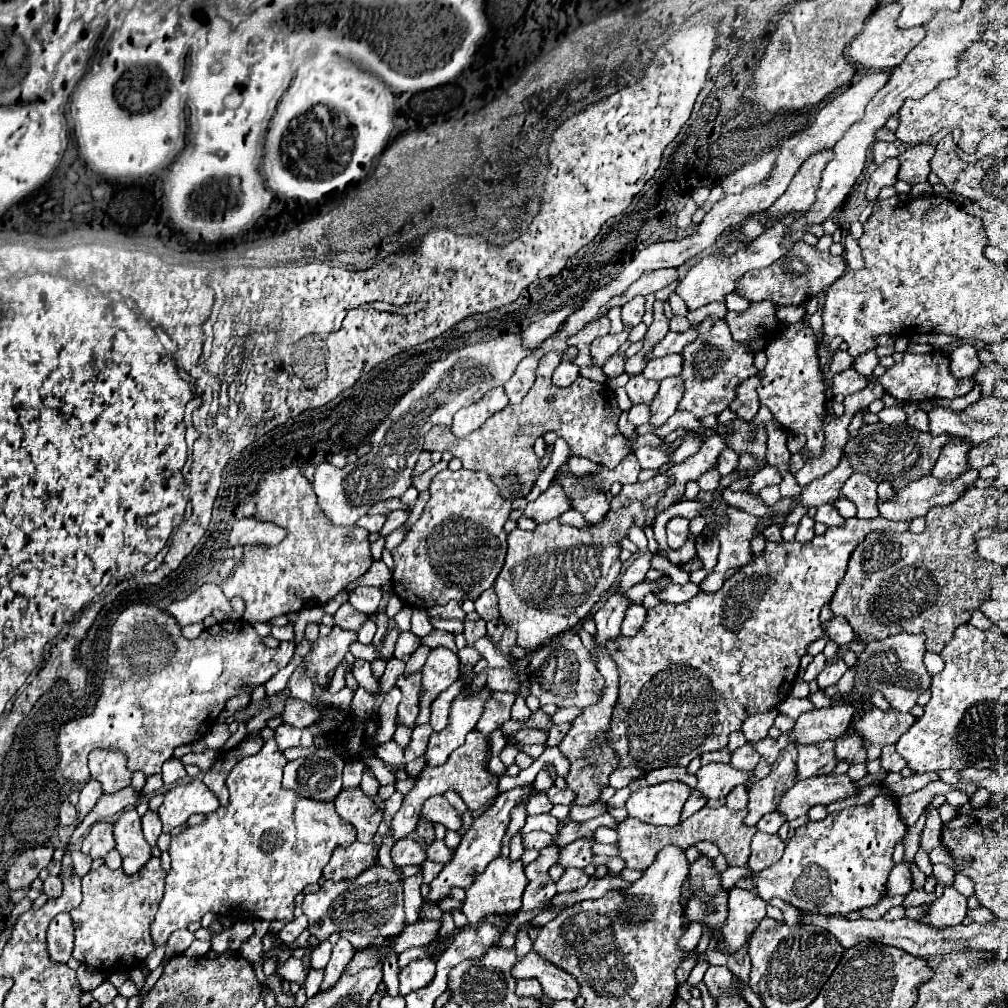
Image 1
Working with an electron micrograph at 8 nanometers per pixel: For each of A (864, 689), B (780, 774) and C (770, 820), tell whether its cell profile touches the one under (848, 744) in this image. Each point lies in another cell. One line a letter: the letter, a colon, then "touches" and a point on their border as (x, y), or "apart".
A: apart
B: apart
C: apart

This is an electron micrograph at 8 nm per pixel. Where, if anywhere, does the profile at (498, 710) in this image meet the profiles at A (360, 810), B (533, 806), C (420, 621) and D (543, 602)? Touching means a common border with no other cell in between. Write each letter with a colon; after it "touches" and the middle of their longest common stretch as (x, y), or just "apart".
A: apart
B: apart
C: apart
D: apart

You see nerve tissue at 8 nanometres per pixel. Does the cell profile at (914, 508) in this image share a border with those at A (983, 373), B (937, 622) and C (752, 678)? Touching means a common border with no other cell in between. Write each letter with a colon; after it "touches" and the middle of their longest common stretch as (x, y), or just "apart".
A: apart
B: touches (948, 504)
C: touches (893, 520)

